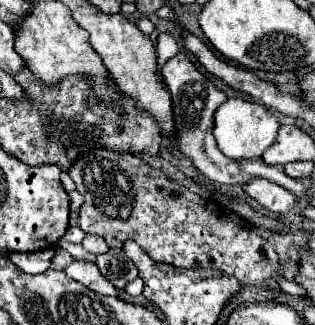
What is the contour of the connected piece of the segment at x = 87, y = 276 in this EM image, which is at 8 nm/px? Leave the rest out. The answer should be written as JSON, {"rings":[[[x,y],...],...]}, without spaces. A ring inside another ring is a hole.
{"rings":[[[75,260],[71,266],[65,268],[65,274],[77,282],[81,282],[83,286],[87,286],[89,290],[97,292],[97,294],[107,294],[107,296],[115,296],[119,298],[119,288],[115,288],[101,272],[95,264],[87,264],[83,260]]]}

